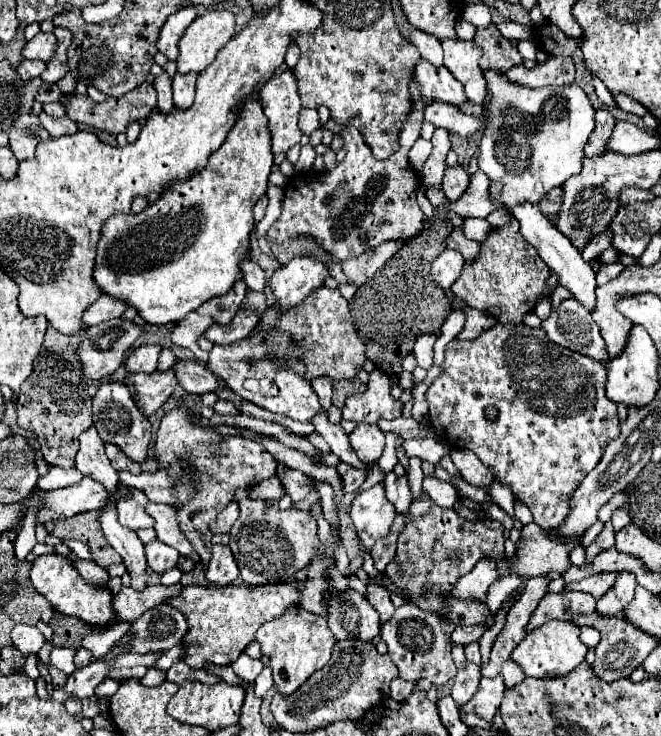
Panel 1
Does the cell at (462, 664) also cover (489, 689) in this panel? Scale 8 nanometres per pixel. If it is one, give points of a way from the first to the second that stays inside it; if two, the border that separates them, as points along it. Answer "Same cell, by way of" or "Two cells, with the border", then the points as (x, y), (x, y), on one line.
Two cells, with the border (459, 706), (466, 705), (470, 700), (472, 700), (473, 695), (475, 695), (475, 693), (479, 690), (479, 685), (482, 677)

